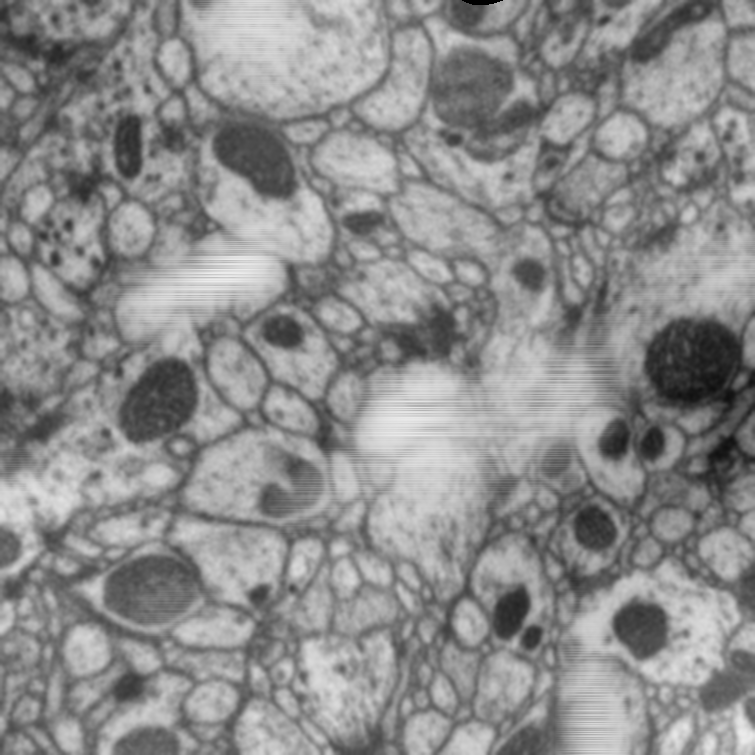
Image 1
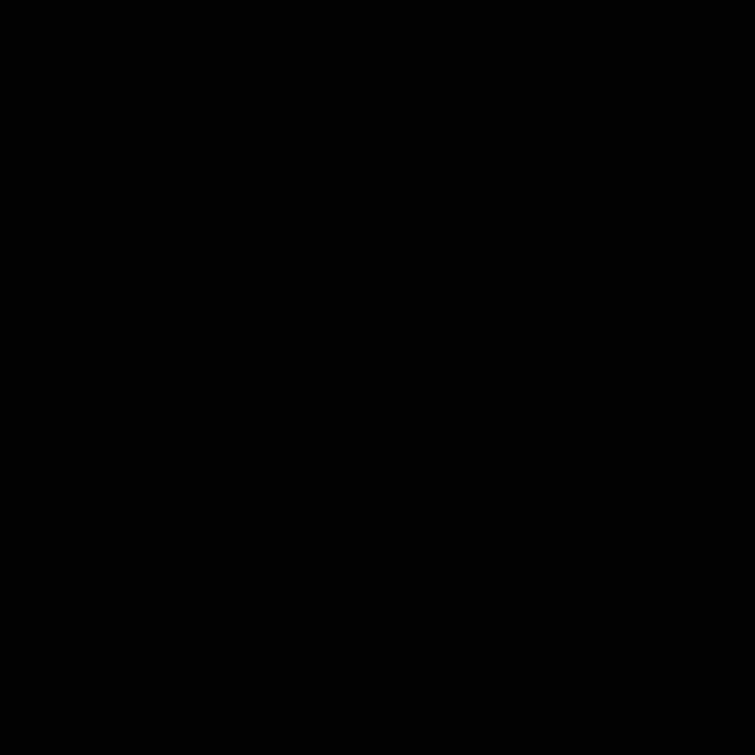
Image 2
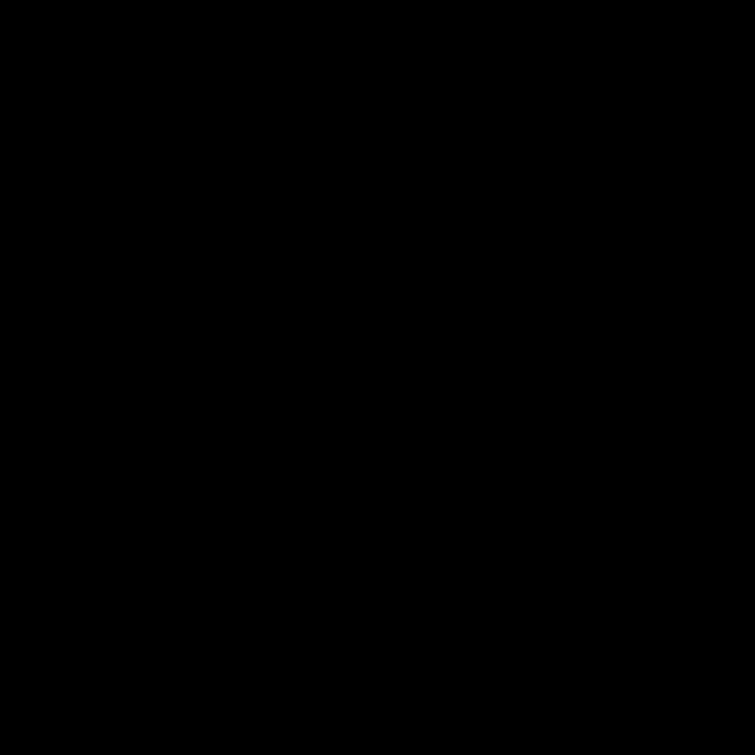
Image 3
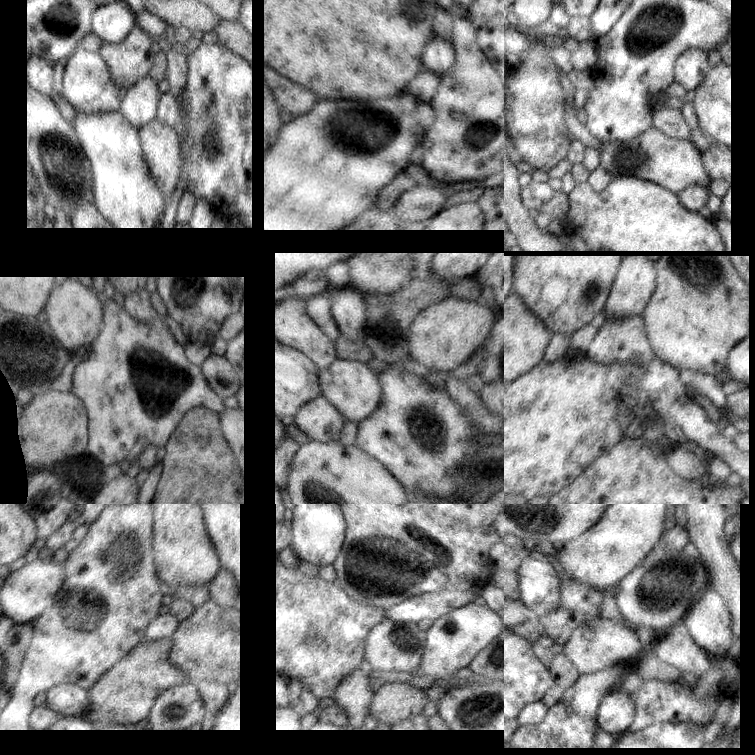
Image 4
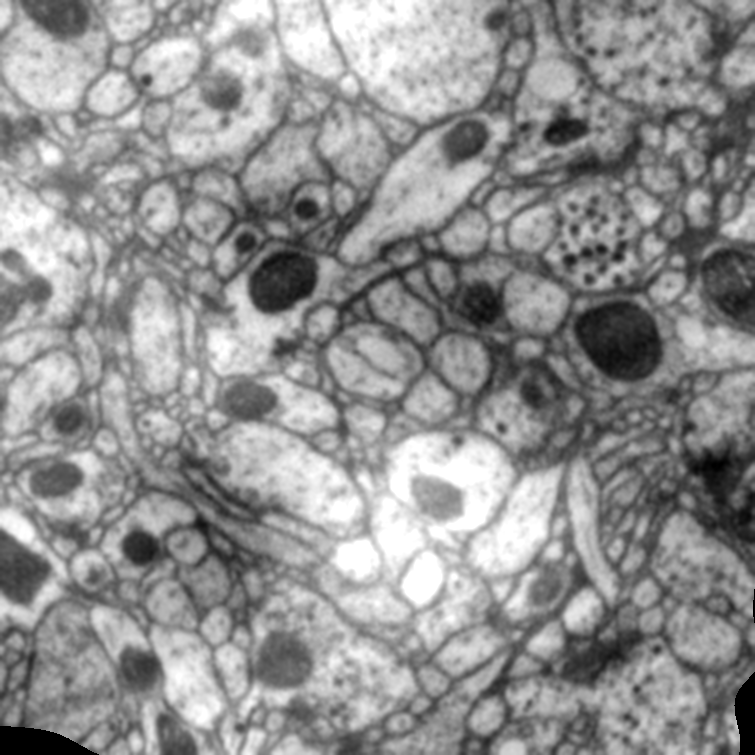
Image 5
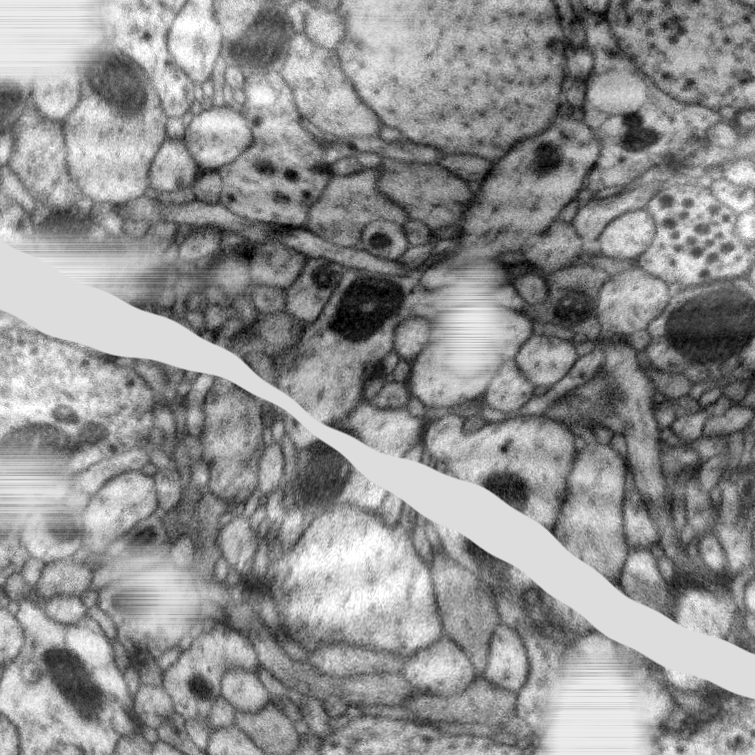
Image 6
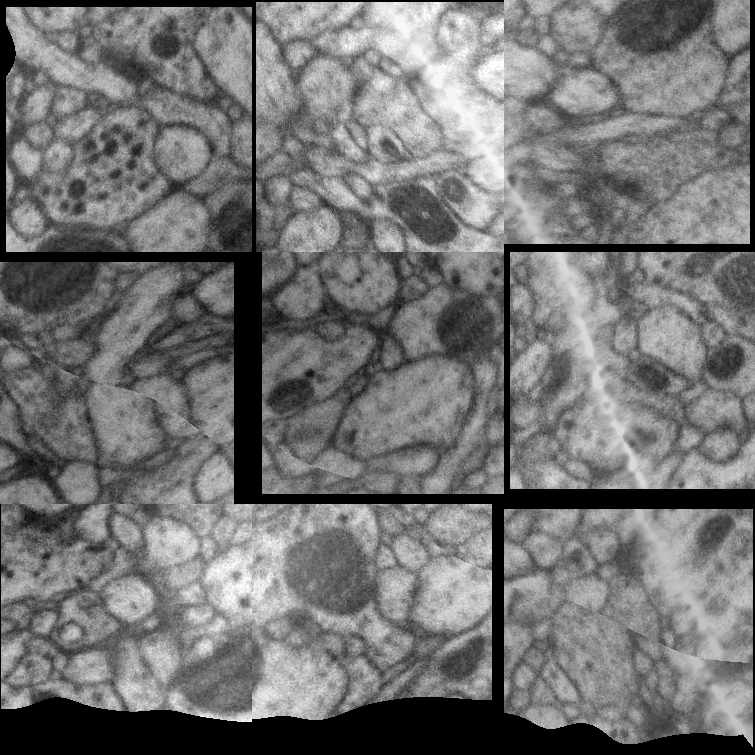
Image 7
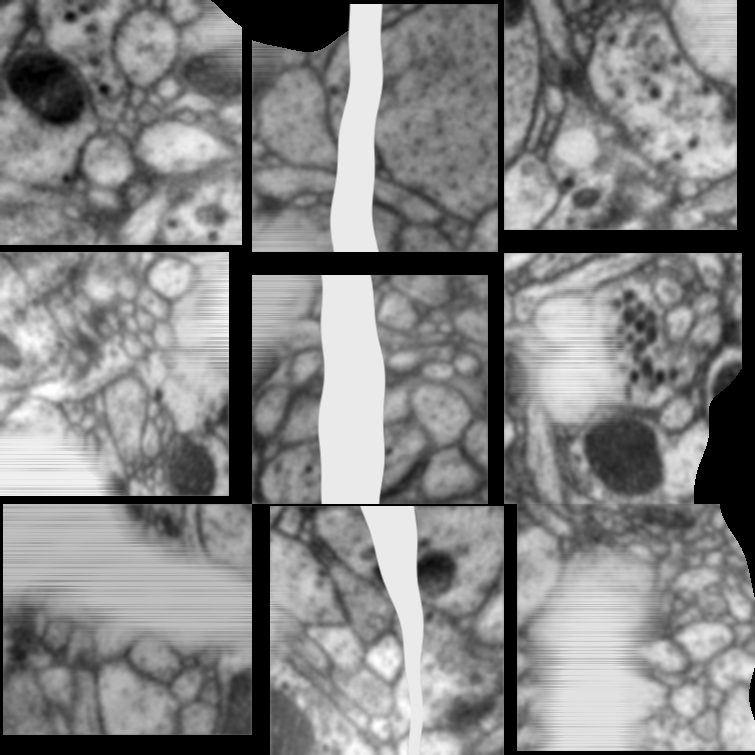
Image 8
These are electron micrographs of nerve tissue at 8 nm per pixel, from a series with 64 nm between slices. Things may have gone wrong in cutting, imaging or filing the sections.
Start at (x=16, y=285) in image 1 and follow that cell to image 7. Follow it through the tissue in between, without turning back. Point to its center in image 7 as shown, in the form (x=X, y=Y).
(x=26, y=216)

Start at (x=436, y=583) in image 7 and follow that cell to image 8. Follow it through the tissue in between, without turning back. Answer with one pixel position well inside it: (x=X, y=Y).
(x=139, y=717)

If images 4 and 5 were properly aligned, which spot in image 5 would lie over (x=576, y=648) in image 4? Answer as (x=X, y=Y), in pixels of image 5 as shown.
(x=453, y=653)

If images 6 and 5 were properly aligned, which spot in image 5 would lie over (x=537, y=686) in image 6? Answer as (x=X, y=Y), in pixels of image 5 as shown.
(x=440, y=606)

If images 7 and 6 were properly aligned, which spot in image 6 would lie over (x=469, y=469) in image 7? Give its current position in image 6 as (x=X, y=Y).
(x=272, y=663)

